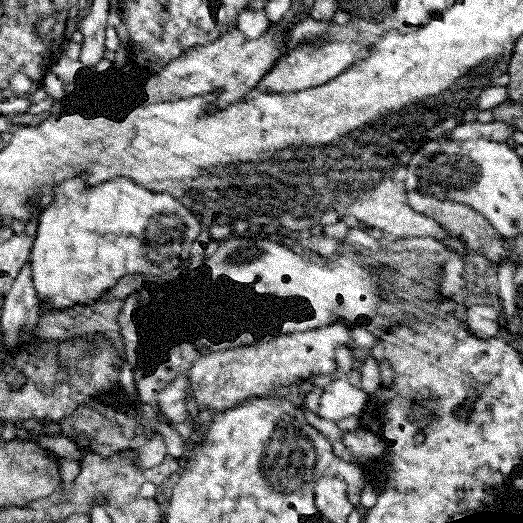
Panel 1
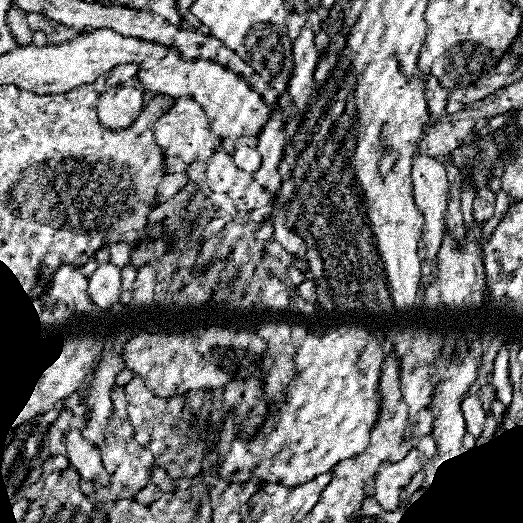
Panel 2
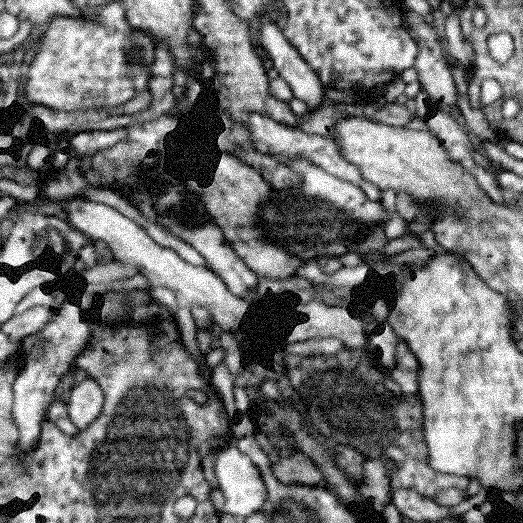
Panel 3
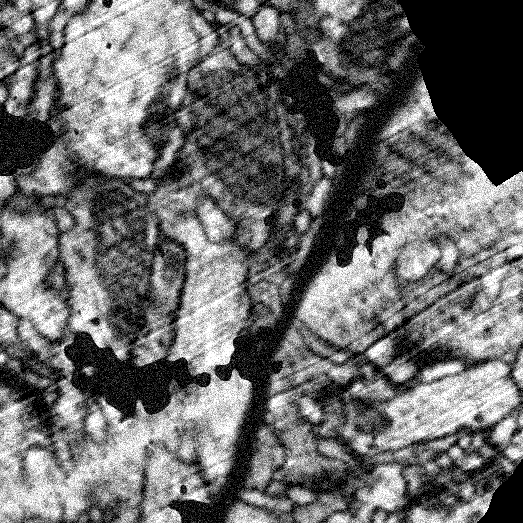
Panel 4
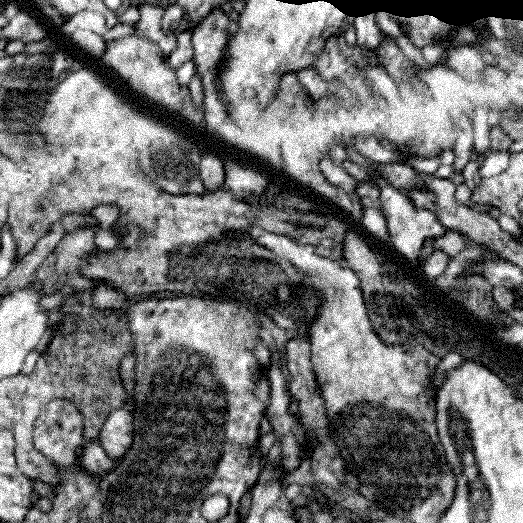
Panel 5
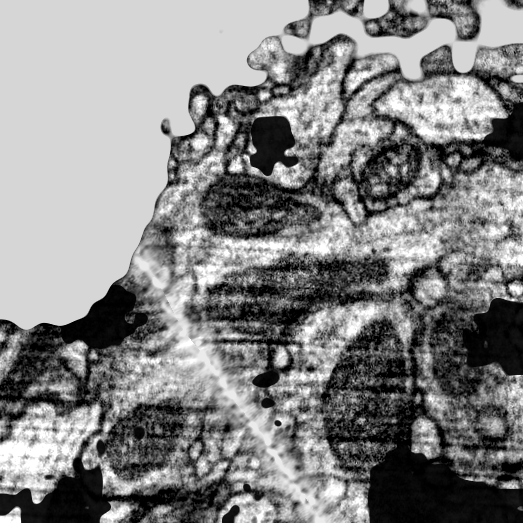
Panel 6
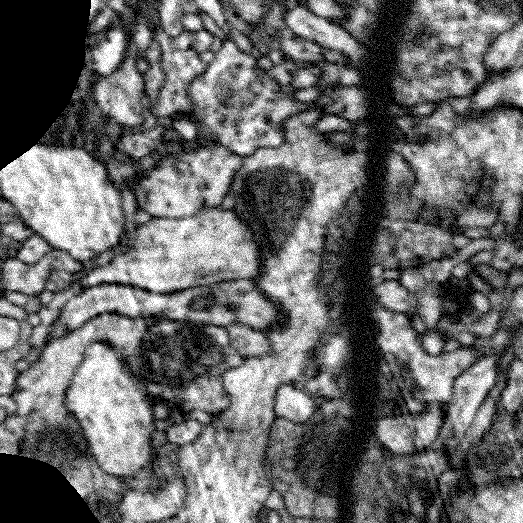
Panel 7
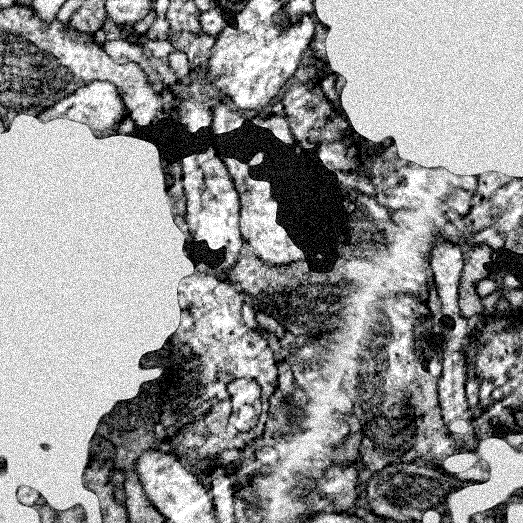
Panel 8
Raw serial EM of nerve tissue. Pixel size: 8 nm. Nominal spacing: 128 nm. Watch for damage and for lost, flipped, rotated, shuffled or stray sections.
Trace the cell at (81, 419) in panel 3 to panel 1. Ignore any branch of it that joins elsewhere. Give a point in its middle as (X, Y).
(483, 321)

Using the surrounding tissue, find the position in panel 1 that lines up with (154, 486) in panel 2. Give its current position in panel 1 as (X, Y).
(76, 462)

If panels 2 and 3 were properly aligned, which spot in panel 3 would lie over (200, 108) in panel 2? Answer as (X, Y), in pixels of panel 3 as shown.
(108, 323)

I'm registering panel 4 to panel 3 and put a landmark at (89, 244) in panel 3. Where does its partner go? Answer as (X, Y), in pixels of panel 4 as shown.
(325, 396)

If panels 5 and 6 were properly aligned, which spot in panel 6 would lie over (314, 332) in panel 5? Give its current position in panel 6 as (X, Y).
(246, 338)

